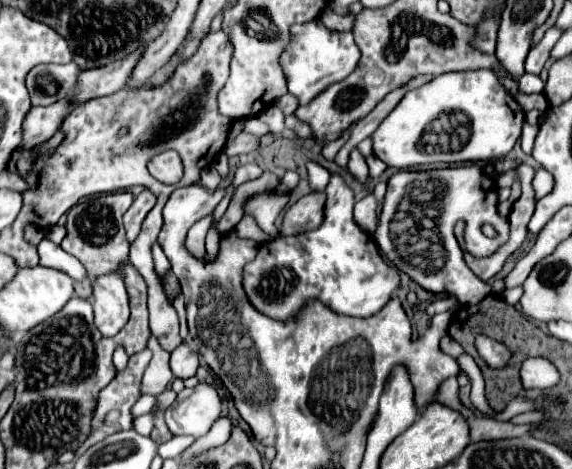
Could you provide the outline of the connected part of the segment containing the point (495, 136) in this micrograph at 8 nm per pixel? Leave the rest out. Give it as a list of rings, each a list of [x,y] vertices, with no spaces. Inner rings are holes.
[[[477,69],[477,71],[457,71],[457,73],[445,73],[437,75],[433,81],[421,85],[419,89],[409,91],[399,105],[383,119],[383,123],[377,127],[377,131],[371,135],[373,139],[373,155],[377,155],[381,161],[385,161],[391,167],[411,167],[411,165],[421,165],[421,163],[459,163],[459,161],[489,161],[507,155],[515,141],[521,135],[521,123],[525,121],[525,111],[517,105],[517,101],[503,89],[501,81],[493,71],[487,69]],[[443,113],[463,113],[467,117],[467,129],[435,129],[435,125],[449,125],[449,123],[435,123],[435,119]]]

